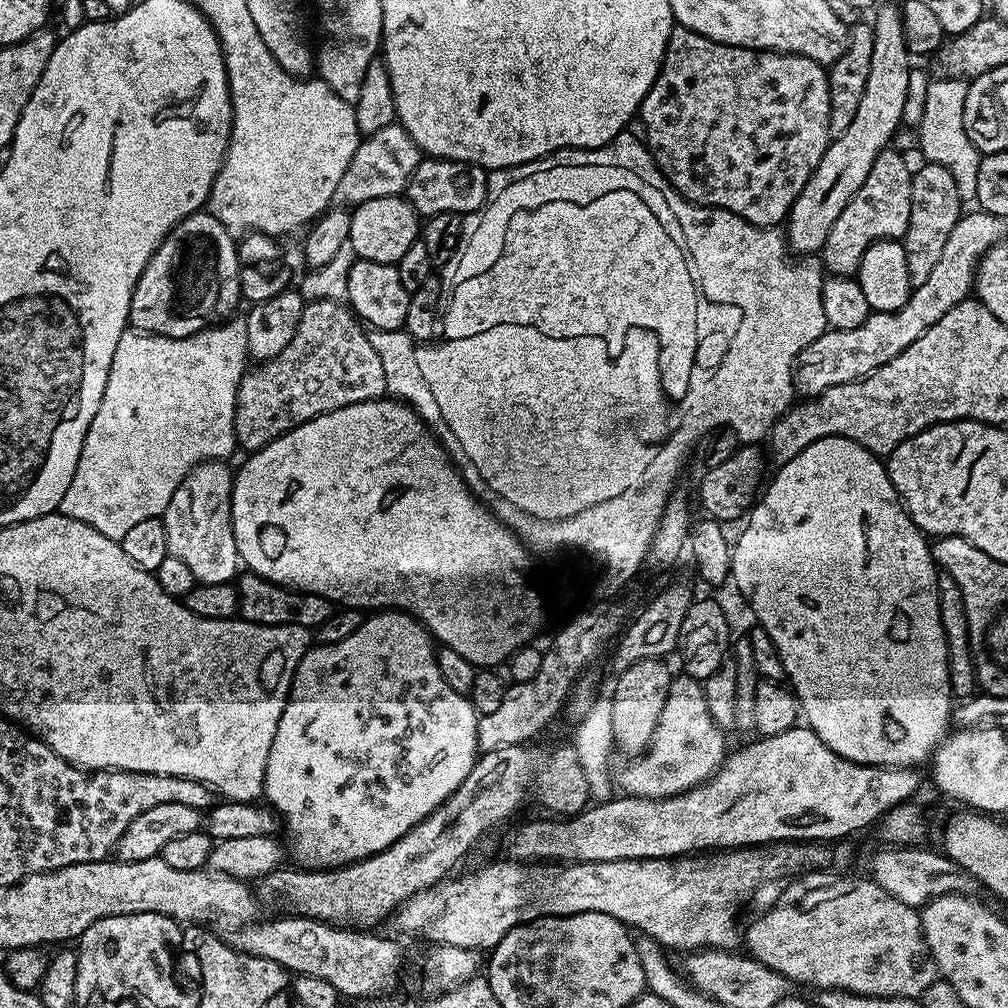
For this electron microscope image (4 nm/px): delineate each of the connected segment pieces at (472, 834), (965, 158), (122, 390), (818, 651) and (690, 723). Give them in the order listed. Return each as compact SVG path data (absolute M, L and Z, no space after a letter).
M571 743L564 744L561 748L552 748L549 752L535 752L532 746L525 746L522 744L515 744L514 746L506 746L505 748L499 748L493 752L483 753L477 759L475 766L470 770L470 774L466 778L466 782L462 782L462 786L458 786L458 790L454 790L454 794L450 794L450 798L446 798L446 802L442 802L442 806L438 806L438 810L434 810L434 814L427 816L422 822L418 822L418 826L414 826L414 830L410 830L406 834L402 834L402 838L398 838L398 842L394 842L394 846L386 846L386 850L382 850L378 854L374 854L370 858L365 860L359 860L353 864L348 864L345 868L334 868L331 870L301 870L299 867L281 866L274 869L270 874L261 876L258 883L255 885L254 891L261 901L264 900L268 904L273 904L274 907L282 908L285 913L295 914L297 916L309 916L312 920L323 920L326 924L333 926L343 926L345 928L351 928L353 930L372 930L380 924L388 915L395 913L397 910L403 908L406 901L410 898L414 898L422 890L432 888L434 885L439 884L441 880L447 880L457 871L456 867L460 864L460 859L487 834L491 828L499 826L503 820L508 820L524 803L527 802L528 796L537 796L542 803L548 808L553 808L553 813L563 814L565 817L571 818L576 815L577 812L583 812L585 808L590 804L590 786L586 782L586 770L582 770L582 762L578 762L578 754L575 747Z
M953 78L929 79L926 90L925 110L922 112L918 125L918 148L924 151L923 159L930 164L944 166L950 170L954 183L958 185L961 201L975 201L978 190L978 166L982 153L970 142L964 125L964 111L966 110L966 94L969 81Z
M232 318L210 328L203 328L193 336L186 338L170 338L169 336L153 336L146 332L125 330L122 338L118 338L118 350L114 350L114 362L110 362L110 374L106 378L106 390L102 394L102 402L98 406L98 414L94 414L94 422L86 430L86 438L82 446L82 454L78 458L78 466L74 470L74 478L62 498L59 511L78 522L86 522L86 526L94 526L98 534L106 534L111 540L124 540L126 534L138 522L146 522L146 518L163 517L166 506L170 506L170 498L174 498L174 490L204 460L224 460L232 451L237 451L234 418L236 417L236 399L245 372L250 367L248 343L246 342L246 322L243 318Z
M827 436L818 442L814 442L810 446L806 446L806 450L802 450L794 458L790 458L790 462L779 465L775 469L776 477L772 481L767 481L766 487L763 489L762 495L753 503L750 511L747 513L746 521L748 525L740 532L740 537L735 537L732 544L732 574L731 583L736 583L736 588L752 603L752 612L756 615L755 623L766 630L766 634L774 642L774 646L780 655L780 661L784 667L784 674L787 683L793 692L796 693L796 699L800 701L800 710L803 719L806 721L807 727L814 730L814 734L818 734L818 738L822 738L822 742L826 742L826 746L830 746L830 750L834 750L834 754L838 754L842 758L846 758L855 764L873 764L879 768L911 768L920 766L920 763L935 750L940 744L940 739L947 734L950 729L950 721L952 718L952 710L954 707L954 697L950 690L950 682L948 681L948 644L944 640L944 631L942 630L942 622L940 621L940 610L938 608L938 586L936 585L936 577L938 569L936 561L932 558L932 550L929 541L926 539L925 533L921 532L916 524L908 516L904 505L900 503L900 495L896 492L896 487L892 485L891 478L888 477L888 470L885 461L881 457L875 456L874 453L868 452L858 442L847 440L841 436Z
M680 674L673 679L670 694L666 698L666 706L662 706L662 718L658 718L658 726L652 735L652 741L643 752L624 758L614 768L614 784L623 795L637 796L638 798L654 798L661 800L667 796L677 796L691 788L697 788L706 782L720 768L726 755L724 748L725 729L719 728L710 718L710 710L706 706L706 698L701 681Z

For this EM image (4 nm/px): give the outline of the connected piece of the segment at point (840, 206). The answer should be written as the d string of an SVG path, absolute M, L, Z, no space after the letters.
M884 4L878 8L875 9L876 17L870 20L874 55L870 62L870 75L866 77L862 103L850 121L850 127L829 143L802 194L798 194L794 206L788 211L786 239L793 253L816 254L823 249L830 226L838 222L838 214L846 210L846 202L850 202L850 198L862 190L862 182L866 182L866 174L870 174L874 158L885 152L901 131L910 72L913 70L913 65L908 63L910 53L906 46L904 14L897 5L895 8L892 4Z

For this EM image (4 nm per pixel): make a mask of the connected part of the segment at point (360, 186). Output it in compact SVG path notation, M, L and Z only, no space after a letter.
M401 124L382 126L382 130L361 139L358 150L354 150L354 158L350 158L350 166L346 166L346 174L342 174L342 182L338 182L338 190L334 190L332 204L355 206L370 202L370 198L401 195L414 170L418 170L421 159L420 148Z

